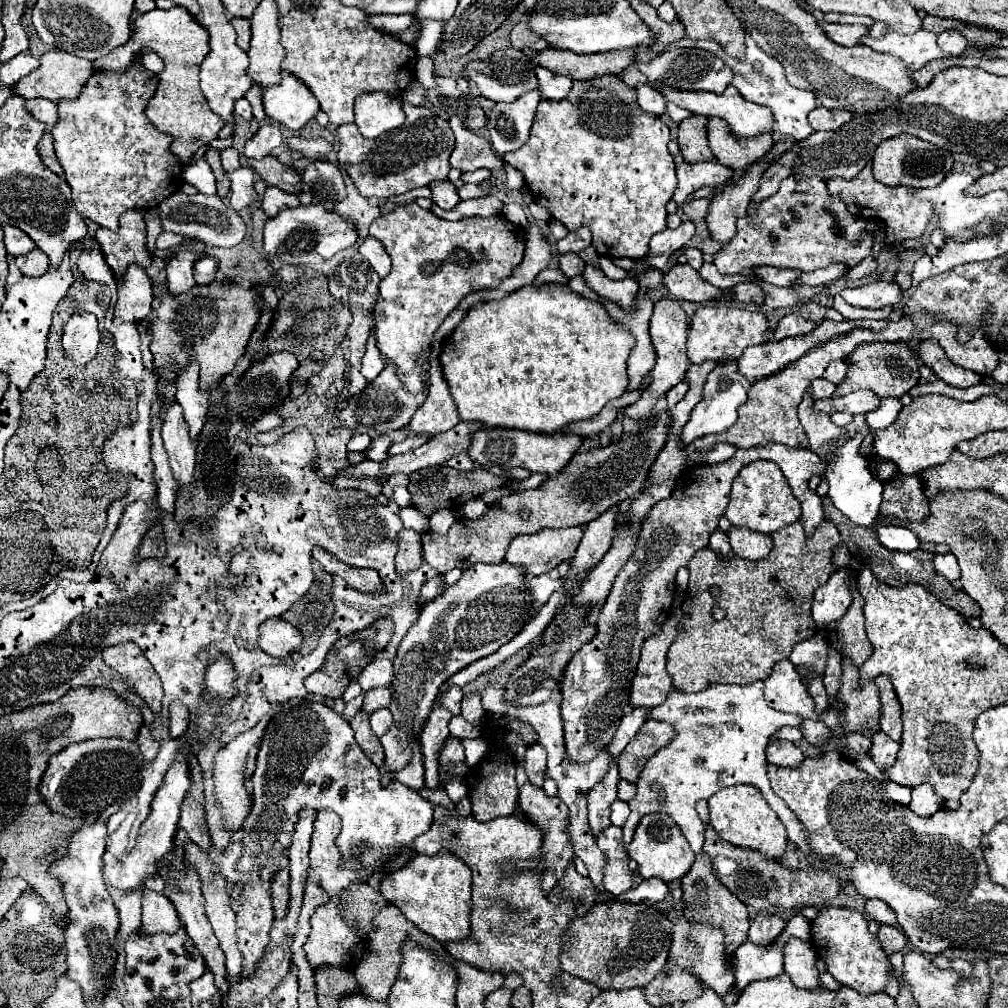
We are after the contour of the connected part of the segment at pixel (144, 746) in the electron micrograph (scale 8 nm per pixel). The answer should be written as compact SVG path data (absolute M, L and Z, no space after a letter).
M143 726L139 736L137 736L137 742L139 742L139 748L141 748L141 754L145 760L153 760L159 752L159 746L161 742L157 738L153 738L153 726Z

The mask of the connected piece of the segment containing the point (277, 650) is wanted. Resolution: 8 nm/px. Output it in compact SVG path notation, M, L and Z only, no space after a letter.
M269 618L259 626L259 646L267 654L281 654L287 658L301 644L301 632L283 618Z

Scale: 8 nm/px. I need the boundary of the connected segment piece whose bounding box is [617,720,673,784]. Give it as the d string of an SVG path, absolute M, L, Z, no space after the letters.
M647 720L641 730L639 736L635 736L623 750L623 754L619 756L619 776L631 784L637 782L645 762L665 744L669 744L669 740L673 738L673 728L667 722L657 722L657 720Z

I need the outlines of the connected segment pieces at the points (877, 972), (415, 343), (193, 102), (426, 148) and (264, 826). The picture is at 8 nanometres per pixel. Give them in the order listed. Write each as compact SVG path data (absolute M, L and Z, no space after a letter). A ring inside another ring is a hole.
M825 906L819 916L811 922L813 926L813 948L819 958L825 960L829 974L843 986L859 990L861 994L883 992L889 980L889 960L879 946L877 936L867 930L867 920L863 914L847 908Z
M407 202L395 206L395 210L389 214L381 214L371 224L371 236L381 240L393 260L393 270L379 284L379 298L373 310L377 348L381 350L385 360L393 360L397 364L399 380L411 392L421 392L421 372L427 364L431 334L439 328L445 316L459 304L465 294L481 288L497 288L499 282L513 272L513 268L523 260L525 234L519 226L515 226L501 214L489 218L475 216L463 218L459 222L447 222L431 214L431 210L423 210L415 202Z
M173 6L171 10L155 8L147 14L141 14L133 24L133 36L139 38L141 44L155 50L165 62L165 70L159 74L157 92L147 102L147 118L161 132L173 136L171 152L175 152L181 162L189 162L193 152L215 140L223 128L223 120L209 110L207 100L199 90L199 64L209 52L207 30L197 24L187 10Z
M403 102L403 110L407 114L405 124L387 134L381 134L375 140L363 138L355 124L343 124L337 128L337 138L341 142L339 164L347 170L349 178L363 198L389 200L413 188L429 186L433 180L447 178L447 172L451 168L447 166L447 160L455 146L449 122L437 118L431 108L411 106Z
M289 700L279 708L279 712L269 720L263 732L263 740L257 756L257 770L251 782L253 782L253 808L241 826L243 856L237 862L239 872L257 870L259 854L267 852L277 842L277 834L281 832L279 826L285 826L285 822L293 814L299 814L305 808L333 810L335 814L339 814L339 818L343 820L343 828L335 844L341 850L345 862L357 858L363 868L373 868L379 860L387 858L395 848L413 846L413 840L425 834L433 822L433 806L415 790L409 790L401 782L391 782L385 788L381 786L379 770L355 742L349 722L345 722L339 714L335 714L329 706L321 702L303 700L299 704L299 700ZM363 844L369 846L367 852L361 852L355 856L353 848Z

